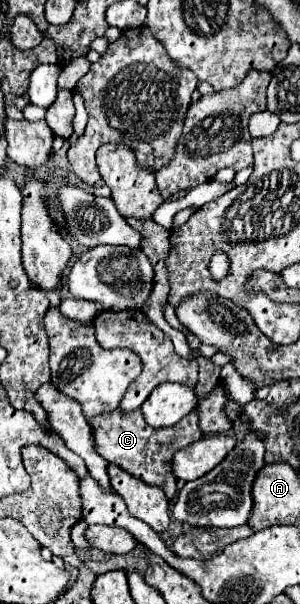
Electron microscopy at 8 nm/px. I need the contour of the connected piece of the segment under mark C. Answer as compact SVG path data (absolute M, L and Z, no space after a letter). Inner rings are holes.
M115 409L115 411L101 413L93 419L89 419L89 427L91 427L91 433L93 433L95 451L105 461L119 465L121 469L125 469L127 473L139 477L141 481L145 481L149 485L161 487L167 493L169 501L173 501L175 495L177 495L177 479L171 473L173 453L191 445L191 443L195 443L197 439L201 439L195 411L191 411L187 417L183 417L173 427L153 429L145 423L141 409L135 409L135 411L129 411L129 413ZM167 471L169 471L169 479L167 479ZM165 483L167 483L167 487L163 487Z

